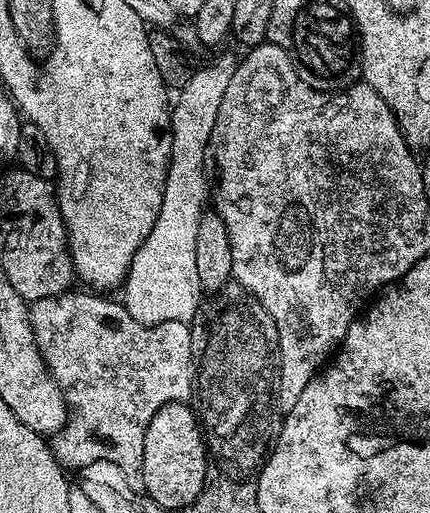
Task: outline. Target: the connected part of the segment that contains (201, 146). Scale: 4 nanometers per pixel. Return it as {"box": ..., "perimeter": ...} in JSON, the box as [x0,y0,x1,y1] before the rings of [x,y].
{"box":[121,53,237,325],"perimeter":[[[223,53],[216,59],[212,65],[203,65],[194,70],[185,84],[178,90],[179,98],[174,98],[171,110],[171,163],[167,167],[167,178],[165,179],[165,187],[163,188],[163,198],[161,199],[161,211],[157,215],[157,223],[153,223],[153,231],[149,231],[149,235],[145,239],[145,243],[141,243],[141,247],[133,255],[133,263],[127,269],[127,279],[121,286],[121,304],[127,308],[127,313],[133,315],[133,319],[137,319],[137,323],[142,325],[156,325],[157,323],[173,323],[174,321],[192,322],[200,312],[199,297],[201,298],[201,290],[199,280],[197,279],[197,227],[199,219],[205,212],[205,206],[209,201],[209,185],[207,189],[207,173],[203,170],[203,164],[209,161],[209,146],[211,144],[211,132],[217,123],[217,111],[221,107],[221,99],[225,99],[225,90],[229,87],[229,79],[233,75],[237,64],[237,57],[231,53]]]}

